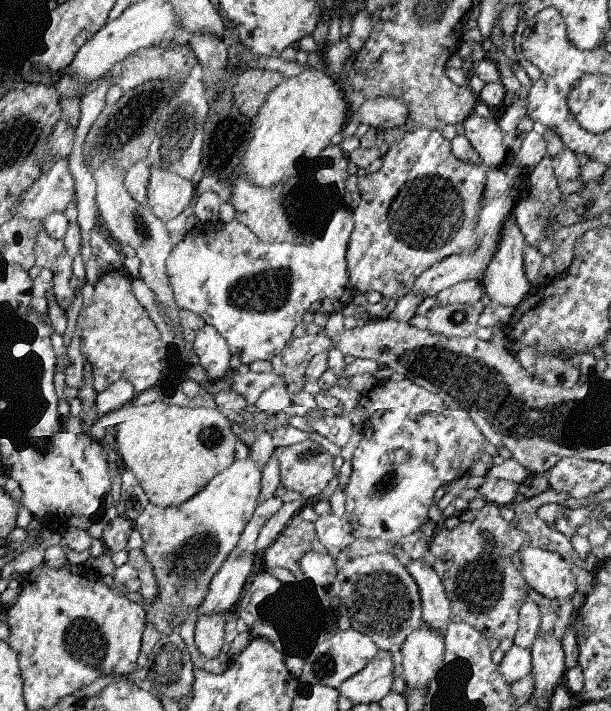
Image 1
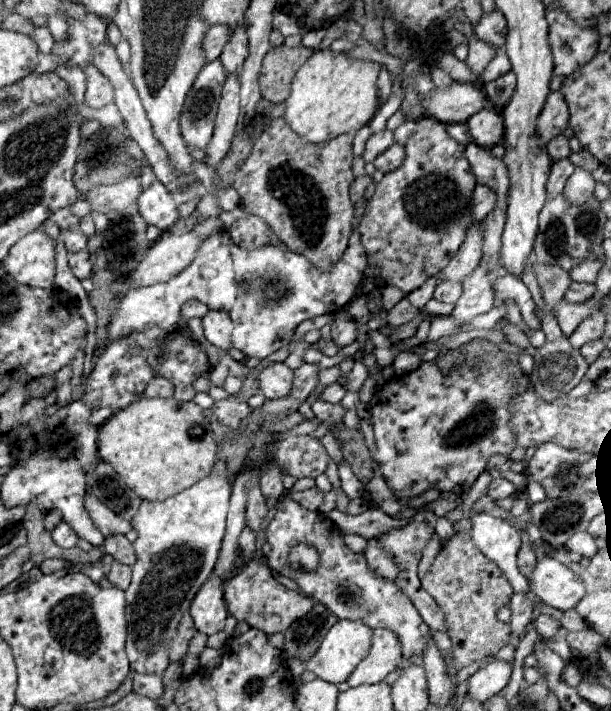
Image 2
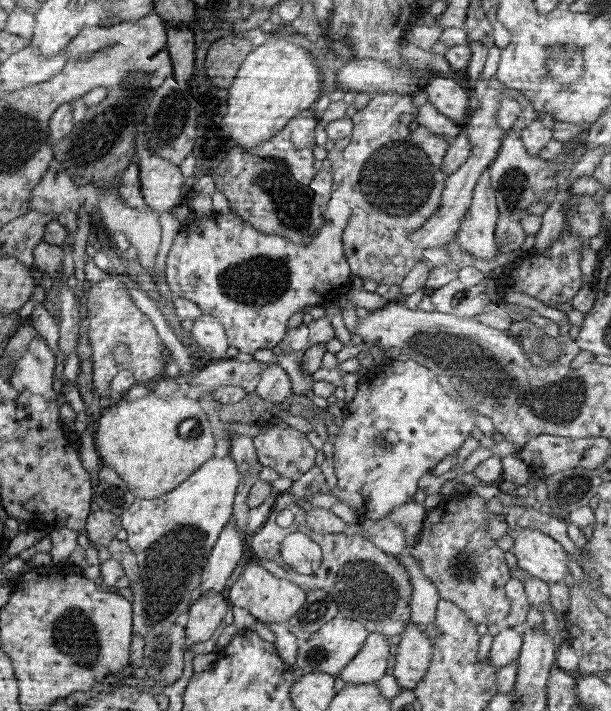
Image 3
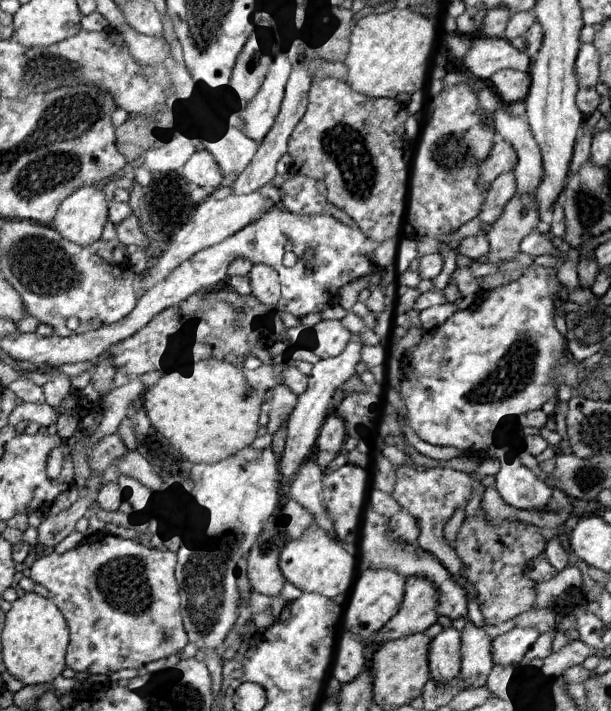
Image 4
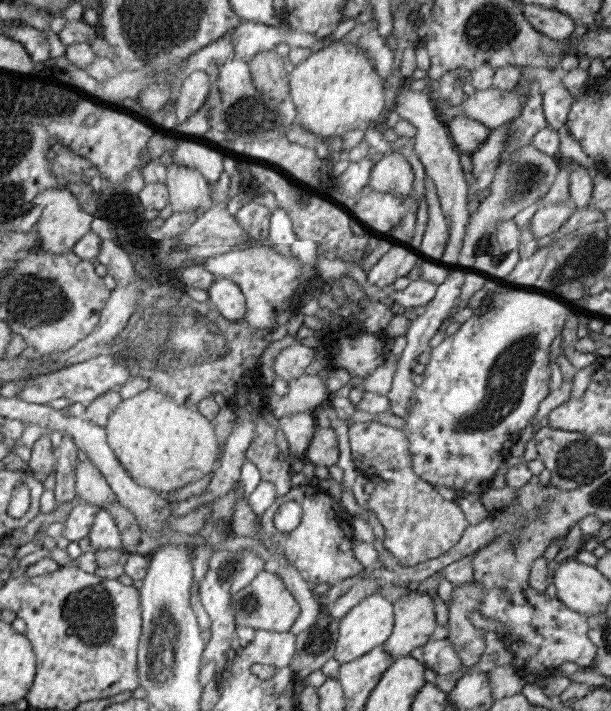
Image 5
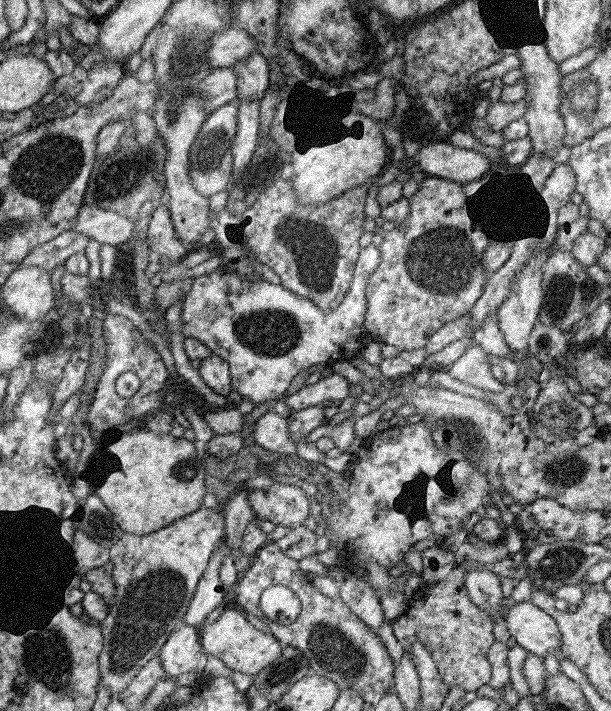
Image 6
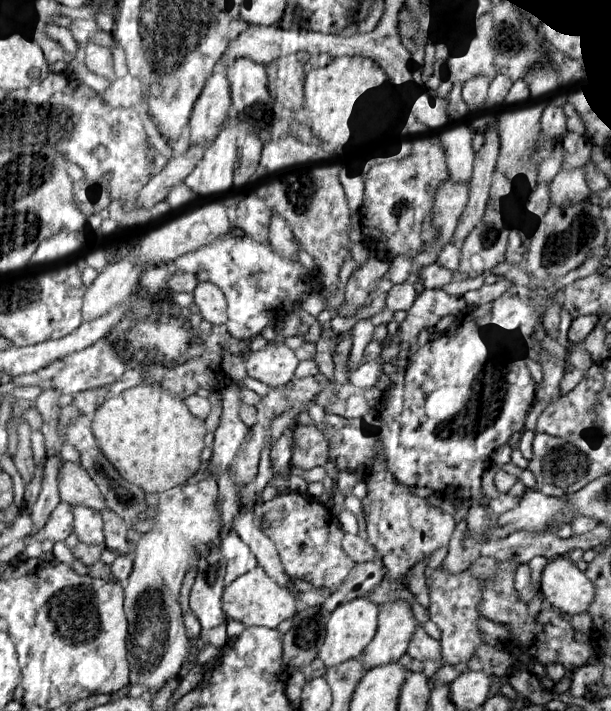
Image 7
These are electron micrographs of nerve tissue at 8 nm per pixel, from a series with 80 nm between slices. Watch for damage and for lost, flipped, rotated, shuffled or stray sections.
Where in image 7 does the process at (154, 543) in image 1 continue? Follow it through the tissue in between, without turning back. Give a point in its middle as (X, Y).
(158, 644)

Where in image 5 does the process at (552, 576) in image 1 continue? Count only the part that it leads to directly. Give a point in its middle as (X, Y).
(583, 588)

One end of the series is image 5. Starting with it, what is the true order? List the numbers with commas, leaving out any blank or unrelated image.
5, 7, 4, 2, 6, 3, 1

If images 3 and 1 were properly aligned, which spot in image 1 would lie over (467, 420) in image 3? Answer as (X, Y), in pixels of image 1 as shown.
(487, 439)

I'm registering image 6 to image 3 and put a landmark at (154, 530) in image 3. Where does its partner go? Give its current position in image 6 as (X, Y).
(137, 567)

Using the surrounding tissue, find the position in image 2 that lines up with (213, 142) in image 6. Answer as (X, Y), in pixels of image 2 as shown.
(198, 104)

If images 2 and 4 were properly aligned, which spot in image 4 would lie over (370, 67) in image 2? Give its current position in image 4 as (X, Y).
(426, 30)

